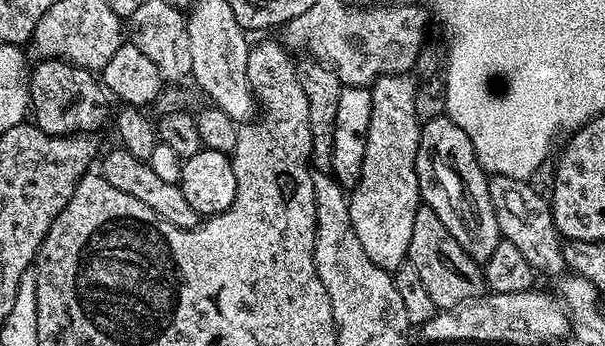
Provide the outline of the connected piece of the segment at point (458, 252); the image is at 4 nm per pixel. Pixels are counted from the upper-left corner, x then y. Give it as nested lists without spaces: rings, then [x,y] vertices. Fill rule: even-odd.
[[[425,203],[419,204],[416,223],[412,223],[412,243],[408,260],[412,267],[416,267],[428,295],[432,295],[435,310],[451,309],[463,305],[465,301],[473,301],[474,298],[483,296],[484,273],[479,262],[472,260],[464,247],[456,243],[452,231],[448,231],[448,227],[440,223],[436,211],[432,211]]]

